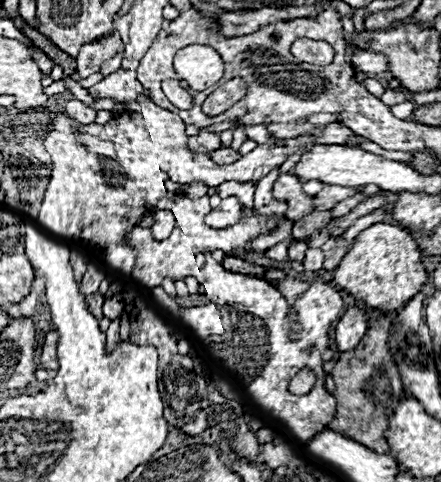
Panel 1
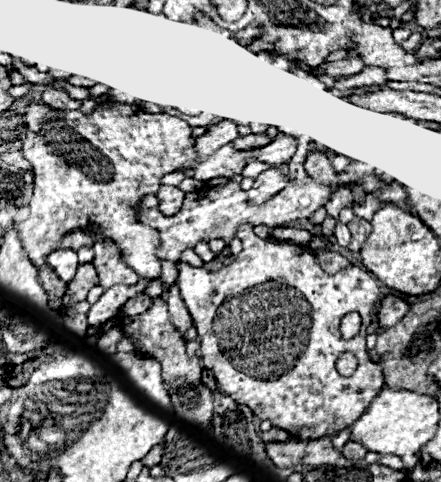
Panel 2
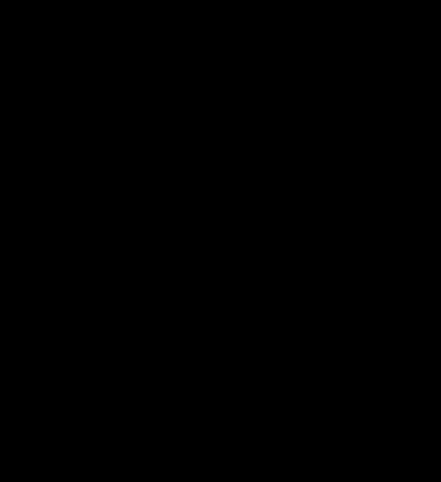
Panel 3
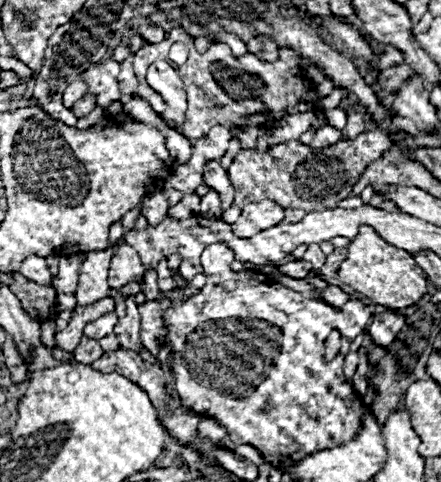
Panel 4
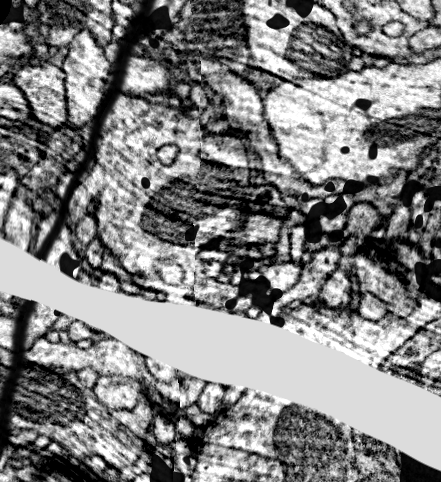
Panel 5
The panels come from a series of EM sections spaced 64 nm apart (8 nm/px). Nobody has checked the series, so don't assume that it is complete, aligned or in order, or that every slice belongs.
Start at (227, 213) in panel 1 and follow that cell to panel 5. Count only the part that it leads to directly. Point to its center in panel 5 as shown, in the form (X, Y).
(113, 392)

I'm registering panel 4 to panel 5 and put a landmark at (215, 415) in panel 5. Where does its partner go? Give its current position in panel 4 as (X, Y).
(152, 191)

